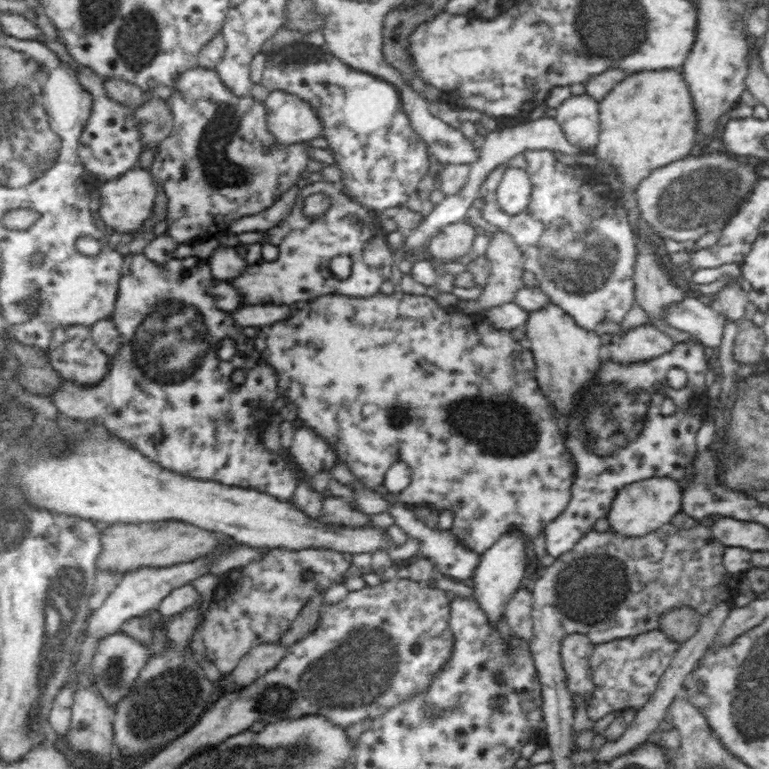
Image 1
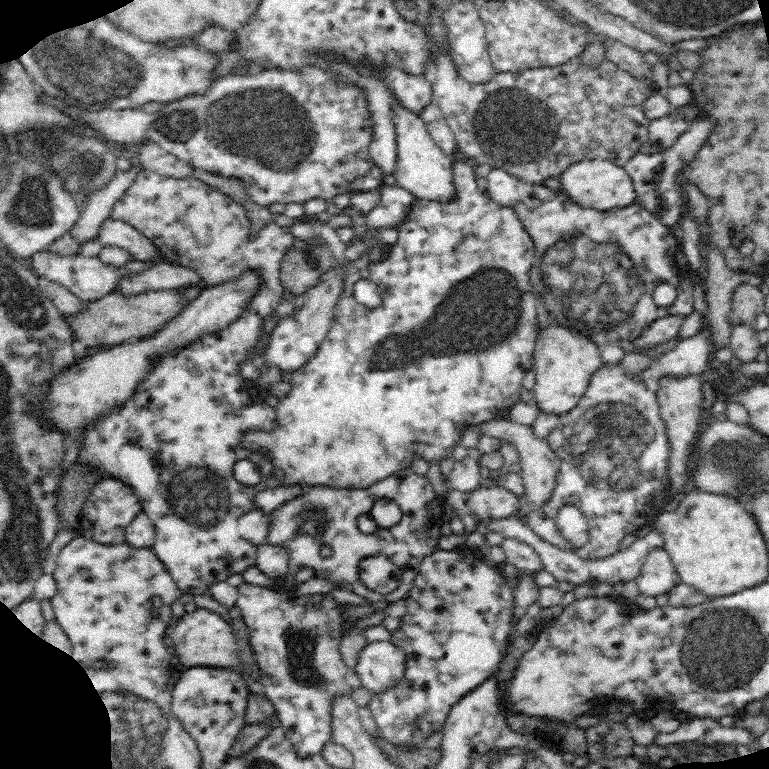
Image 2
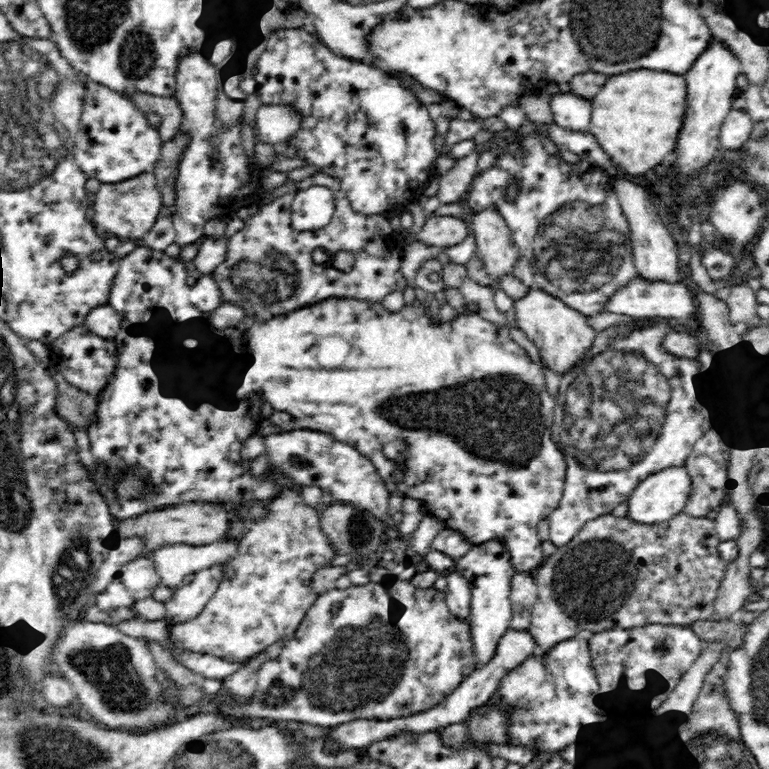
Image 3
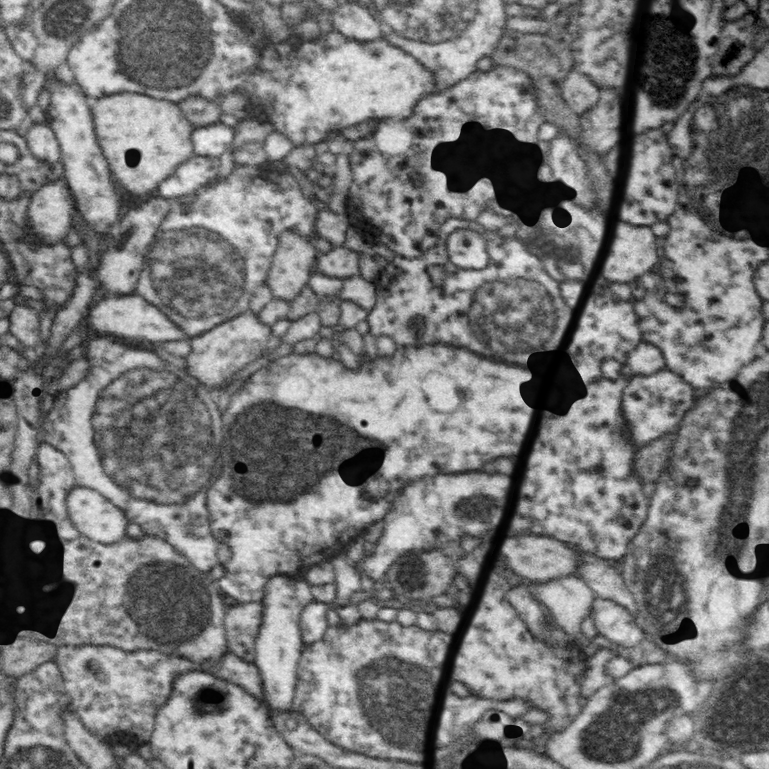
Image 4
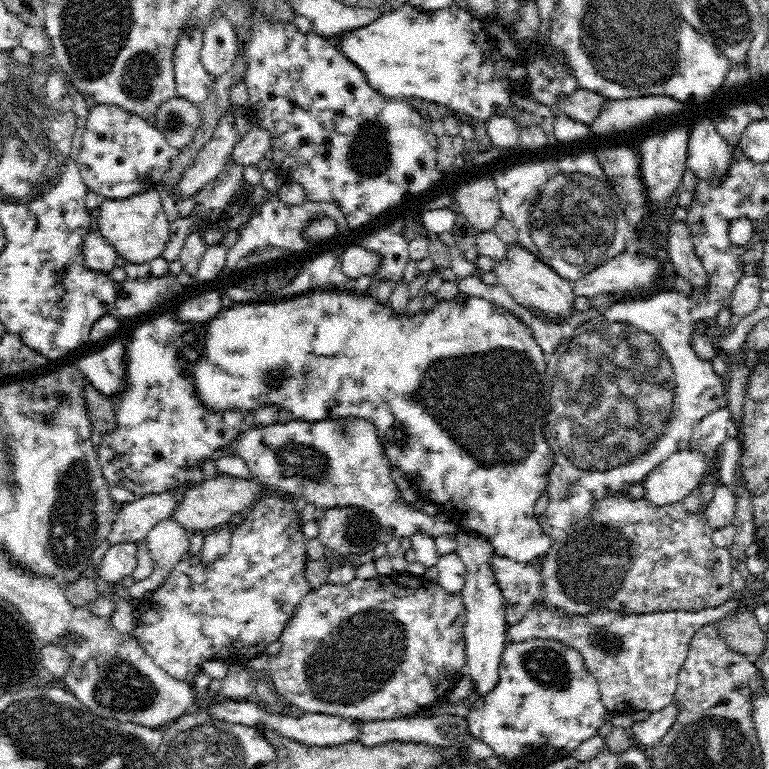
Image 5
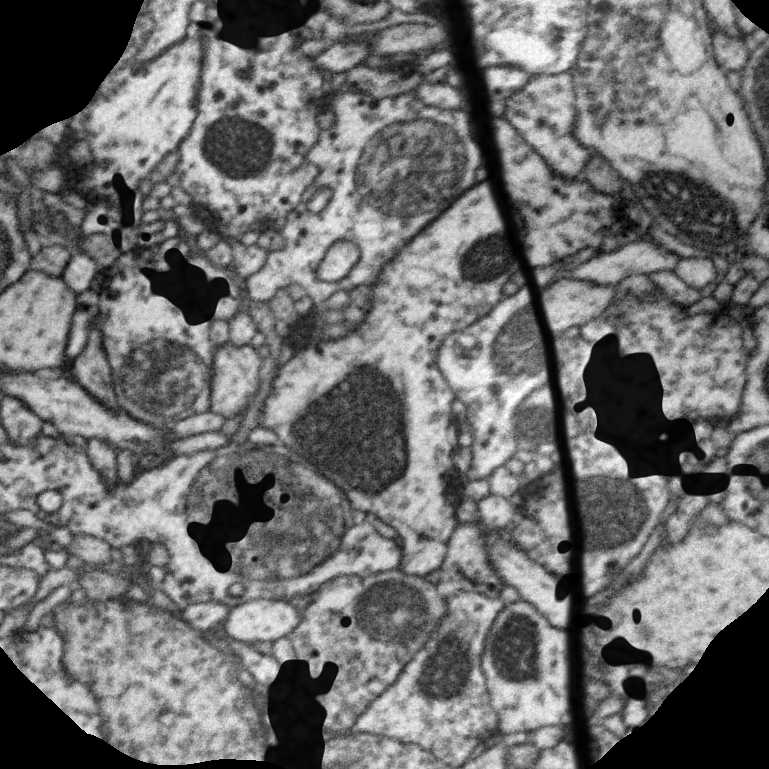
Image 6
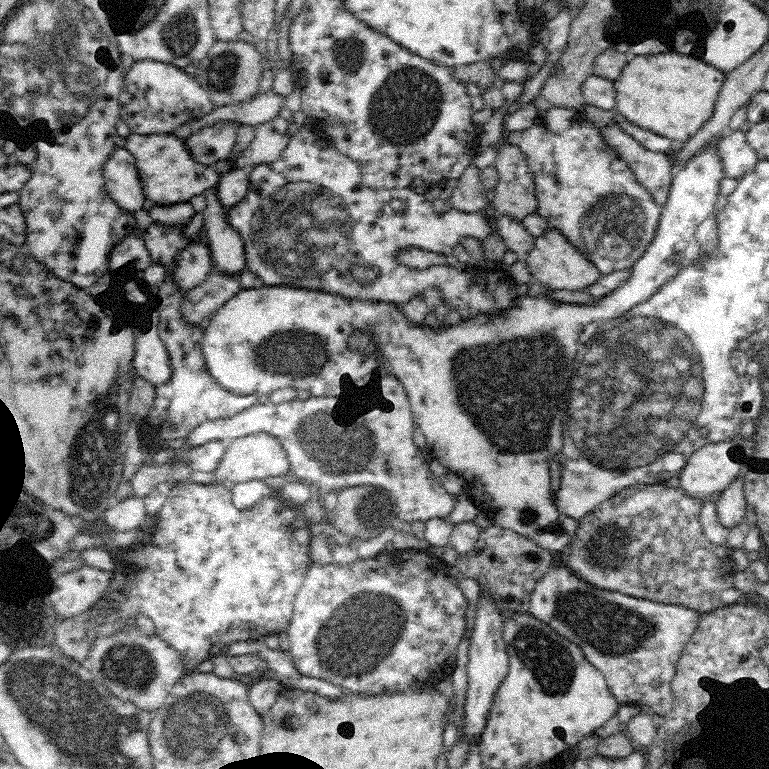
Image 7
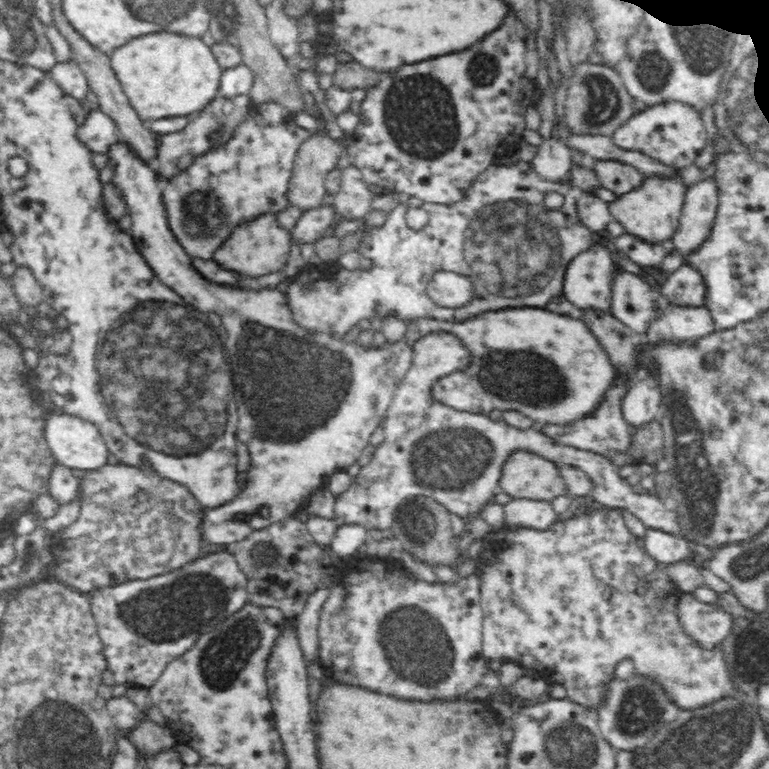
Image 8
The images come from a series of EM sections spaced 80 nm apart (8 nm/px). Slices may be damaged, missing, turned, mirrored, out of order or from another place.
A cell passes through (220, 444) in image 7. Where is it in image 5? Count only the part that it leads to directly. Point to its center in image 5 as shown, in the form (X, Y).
(134, 519)

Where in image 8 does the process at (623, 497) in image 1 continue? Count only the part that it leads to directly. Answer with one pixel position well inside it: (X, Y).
(76, 444)

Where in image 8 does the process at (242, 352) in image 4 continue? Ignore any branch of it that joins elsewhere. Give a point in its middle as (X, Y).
(257, 248)

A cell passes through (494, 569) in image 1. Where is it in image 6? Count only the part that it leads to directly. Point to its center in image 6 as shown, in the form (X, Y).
(539, 587)

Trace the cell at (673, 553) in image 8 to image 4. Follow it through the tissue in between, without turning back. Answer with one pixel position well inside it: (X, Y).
(612, 622)

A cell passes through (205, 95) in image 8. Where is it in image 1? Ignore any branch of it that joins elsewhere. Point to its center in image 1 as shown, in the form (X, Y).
(647, 120)

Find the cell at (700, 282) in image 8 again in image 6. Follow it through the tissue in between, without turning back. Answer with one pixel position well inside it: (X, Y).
(502, 82)

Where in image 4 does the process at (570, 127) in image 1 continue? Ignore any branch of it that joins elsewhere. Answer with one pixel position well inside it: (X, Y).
(213, 140)

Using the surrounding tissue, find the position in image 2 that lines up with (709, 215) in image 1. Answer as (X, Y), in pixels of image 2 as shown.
(748, 435)

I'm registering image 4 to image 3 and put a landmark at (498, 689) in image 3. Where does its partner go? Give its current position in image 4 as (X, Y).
(263, 723)

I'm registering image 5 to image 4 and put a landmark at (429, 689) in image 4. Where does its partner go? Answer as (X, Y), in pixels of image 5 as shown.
(337, 641)

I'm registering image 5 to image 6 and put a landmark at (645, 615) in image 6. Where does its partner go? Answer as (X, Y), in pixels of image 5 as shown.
(398, 766)

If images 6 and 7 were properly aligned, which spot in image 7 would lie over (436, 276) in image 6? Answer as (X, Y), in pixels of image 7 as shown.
(347, 334)

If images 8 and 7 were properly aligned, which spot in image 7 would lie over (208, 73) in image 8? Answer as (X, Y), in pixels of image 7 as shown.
(623, 84)

